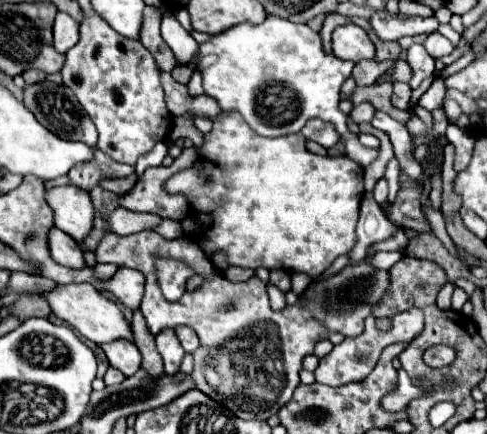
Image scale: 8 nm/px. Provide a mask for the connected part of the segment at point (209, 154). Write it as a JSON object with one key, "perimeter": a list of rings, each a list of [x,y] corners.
{"perimeter":[[[221,112],[219,118],[215,118],[213,122],[213,130],[209,134],[203,136],[203,146],[197,148],[197,162],[187,168],[181,170],[177,174],[173,174],[163,188],[167,190],[167,194],[183,194],[189,202],[189,214],[195,218],[195,222],[199,224],[199,230],[195,232],[197,244],[201,246],[201,250],[205,252],[205,256],[211,260],[217,252],[223,252],[227,256],[229,266],[241,266],[241,268],[267,268],[267,270],[285,270],[285,272],[305,272],[311,278],[321,276],[337,256],[343,256],[347,252],[351,252],[351,248],[357,244],[357,220],[359,220],[359,204],[363,200],[365,188],[363,188],[363,168],[357,162],[351,162],[351,158],[347,156],[319,156],[313,154],[309,150],[305,150],[305,138],[303,134],[291,134],[291,136],[283,136],[283,138],[263,138],[259,134],[255,134],[255,130],[251,130],[247,126],[247,122],[243,122],[239,112]]]}

